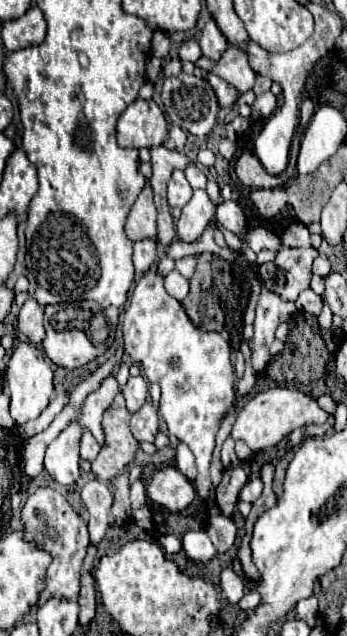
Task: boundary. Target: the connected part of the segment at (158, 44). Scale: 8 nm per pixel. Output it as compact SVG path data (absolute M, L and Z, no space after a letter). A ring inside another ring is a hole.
M157 30L157 32L153 34L153 40L151 40L151 50L153 50L153 56L157 56L157 58L165 58L165 56L169 54L169 46L171 46L169 36L167 36L165 32Z

